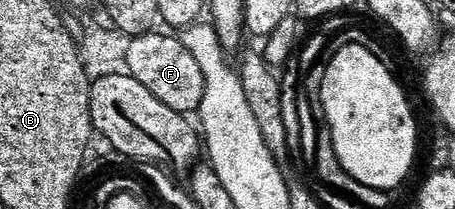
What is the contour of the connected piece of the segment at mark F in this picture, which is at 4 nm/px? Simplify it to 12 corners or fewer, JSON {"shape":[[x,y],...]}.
{"shape":[[177,36],[127,44],[127,72],[174,112],[201,110],[203,70]]}

